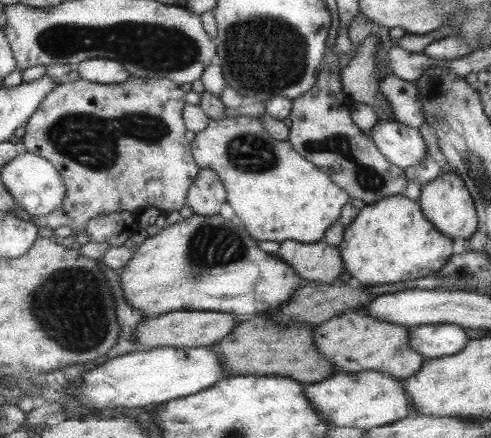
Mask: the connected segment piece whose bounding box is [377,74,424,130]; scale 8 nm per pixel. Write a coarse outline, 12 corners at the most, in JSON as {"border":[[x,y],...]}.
{"border":[[394,74],[377,86],[393,120],[419,130],[417,87]]}

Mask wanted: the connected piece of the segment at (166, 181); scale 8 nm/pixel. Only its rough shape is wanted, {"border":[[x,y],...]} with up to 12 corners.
{"border":[[169,78],[63,82],[22,150],[67,197],[32,217],[178,211],[198,174]]}

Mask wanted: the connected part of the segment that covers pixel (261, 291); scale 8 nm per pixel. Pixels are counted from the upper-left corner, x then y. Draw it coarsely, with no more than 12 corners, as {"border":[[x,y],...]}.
{"border":[[195,214],[148,236],[121,276],[147,319],[248,319],[304,281],[242,224]]}

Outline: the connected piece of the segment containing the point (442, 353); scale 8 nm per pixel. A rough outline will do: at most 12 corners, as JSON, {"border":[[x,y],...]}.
{"border":[[455,323],[407,327],[425,359],[463,350],[472,334]]}

